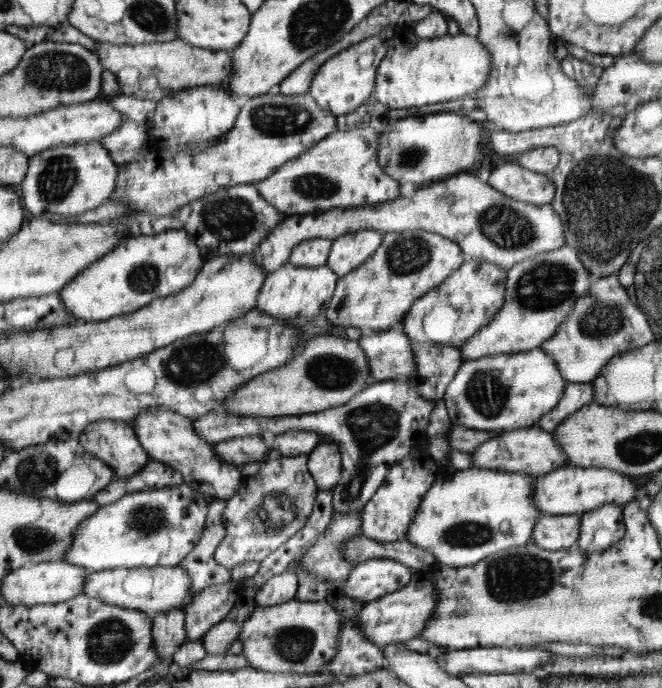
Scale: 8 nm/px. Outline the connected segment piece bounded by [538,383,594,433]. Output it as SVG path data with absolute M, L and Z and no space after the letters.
M567 383L563 398L539 420L538 426L546 432L552 433L567 416L574 414L584 405L592 402L593 396L594 387L592 383Z

